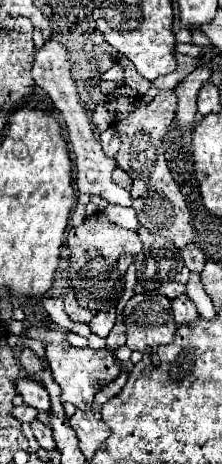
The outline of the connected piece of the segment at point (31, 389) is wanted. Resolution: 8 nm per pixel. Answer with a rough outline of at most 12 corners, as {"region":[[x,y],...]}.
{"region":[[20,378],[18,394],[36,410],[50,410],[50,394],[34,380]]}

